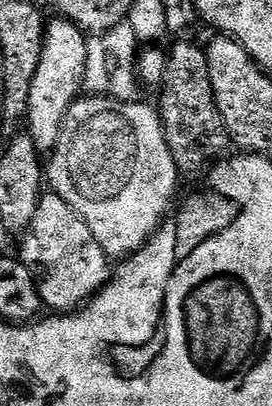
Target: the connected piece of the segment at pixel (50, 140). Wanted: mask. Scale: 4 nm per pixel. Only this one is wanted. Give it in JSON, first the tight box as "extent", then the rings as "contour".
{"extent":[24,18,88,154],"contour":[[[54,18],[51,21],[46,24],[46,34],[42,37],[40,66],[36,66],[36,78],[32,78],[24,121],[25,131],[32,138],[39,154],[53,153],[58,147],[64,118],[75,100],[83,95],[88,66],[87,33],[68,20]]]}

